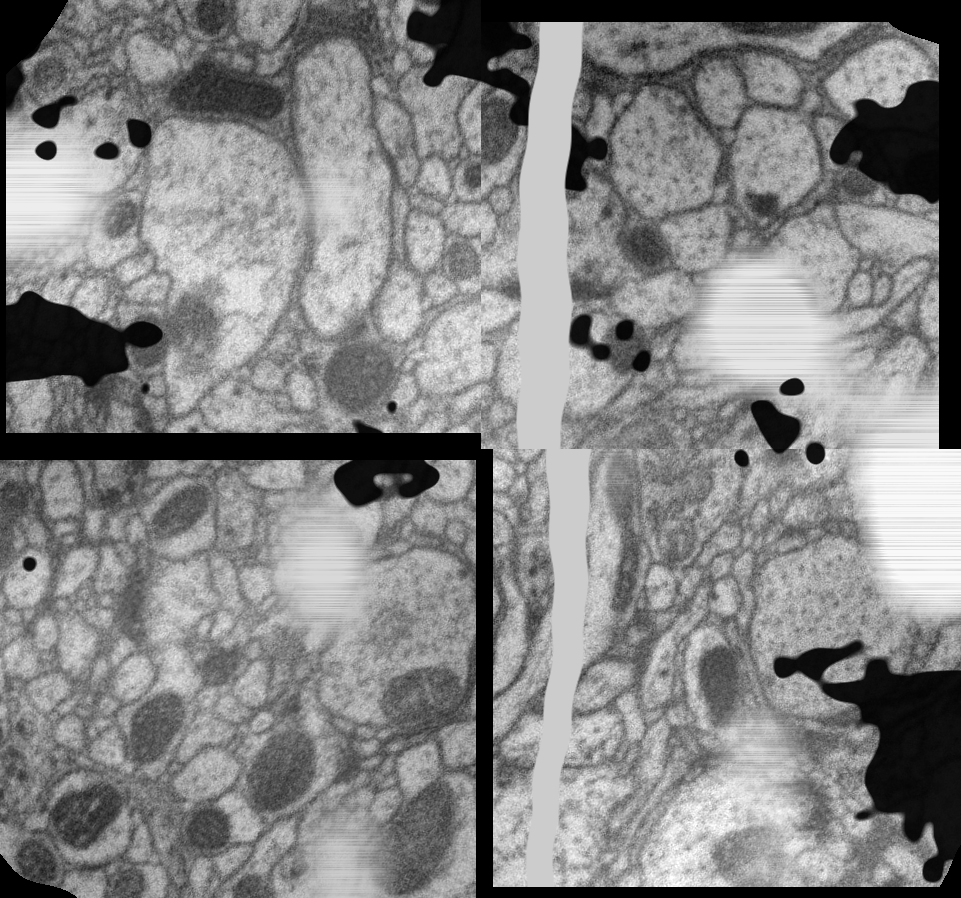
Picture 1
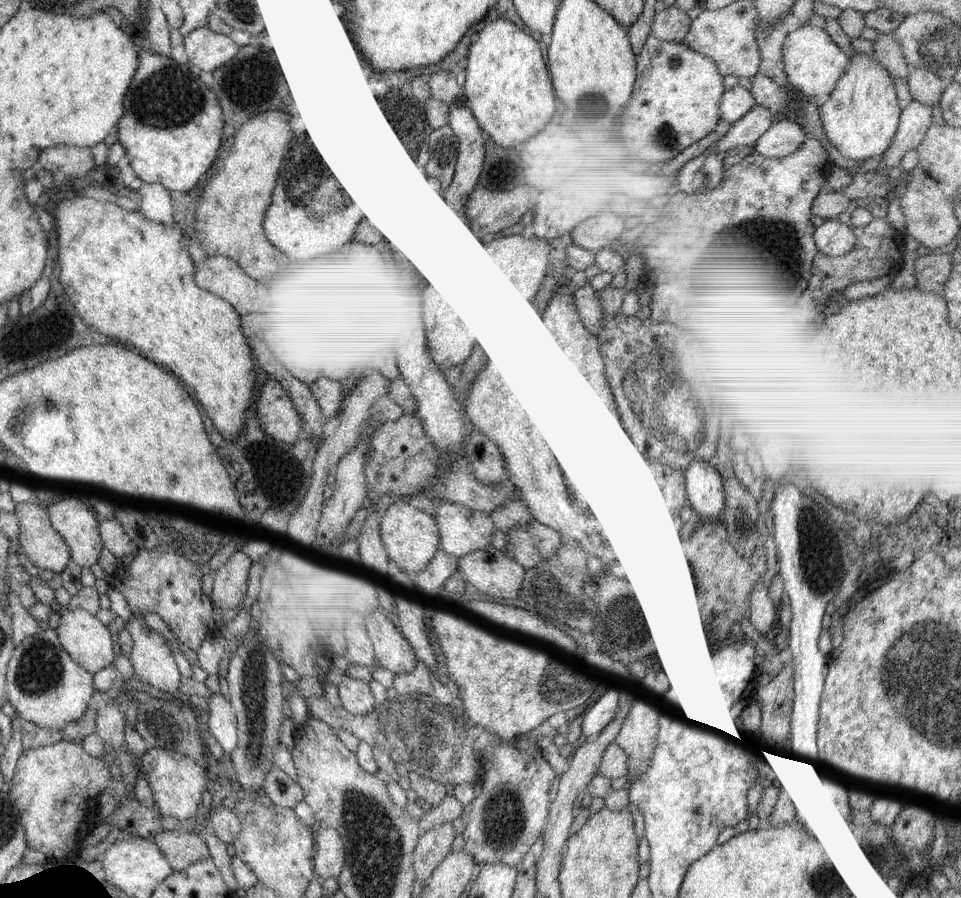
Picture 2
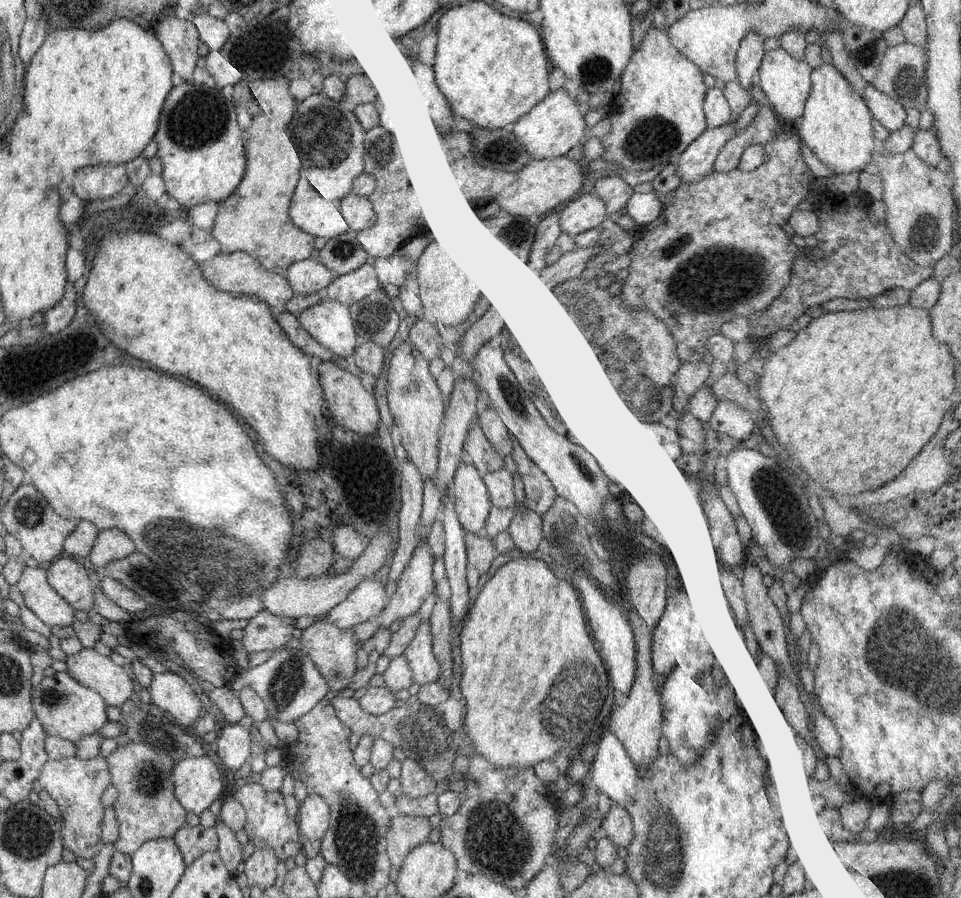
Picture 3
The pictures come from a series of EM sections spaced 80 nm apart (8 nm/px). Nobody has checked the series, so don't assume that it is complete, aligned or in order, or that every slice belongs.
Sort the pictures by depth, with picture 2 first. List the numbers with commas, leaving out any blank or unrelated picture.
2, 3, 1

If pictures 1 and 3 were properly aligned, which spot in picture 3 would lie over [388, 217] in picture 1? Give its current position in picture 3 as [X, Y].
[282, 334]

